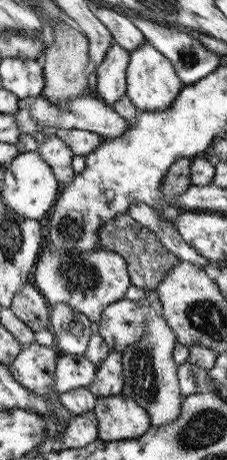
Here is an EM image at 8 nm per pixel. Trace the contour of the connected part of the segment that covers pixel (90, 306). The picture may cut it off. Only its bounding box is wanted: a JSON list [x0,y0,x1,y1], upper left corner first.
[32,246,129,322]

